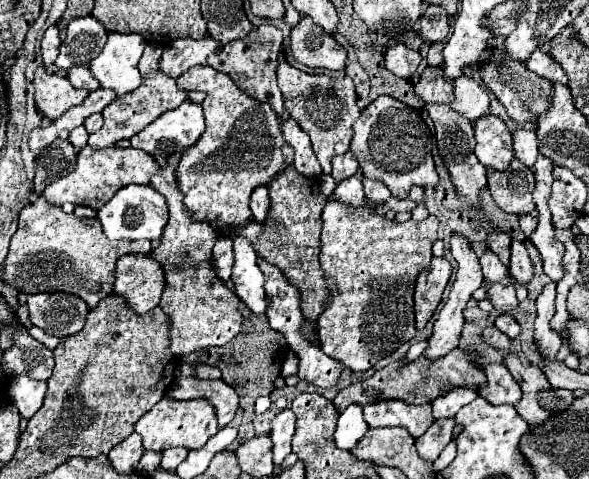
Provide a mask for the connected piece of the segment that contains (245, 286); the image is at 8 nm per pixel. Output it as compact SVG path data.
M235 238L235 266L233 266L233 282L237 282L239 298L245 306L255 314L265 314L265 290L263 290L263 274L257 266L257 254L247 238Z

